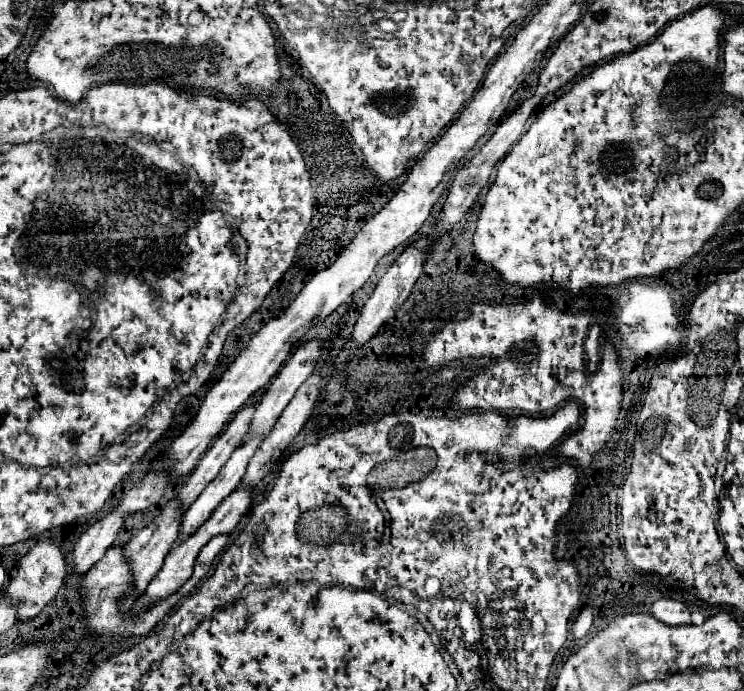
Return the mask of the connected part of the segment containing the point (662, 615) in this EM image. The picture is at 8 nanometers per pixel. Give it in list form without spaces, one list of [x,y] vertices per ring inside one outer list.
[[[661,598],[653,604],[651,608],[651,614],[663,622],[663,624],[669,624],[669,626],[681,626],[681,624],[691,624],[691,612],[687,610],[687,606],[683,602],[677,602],[677,600],[667,600],[667,598]]]

